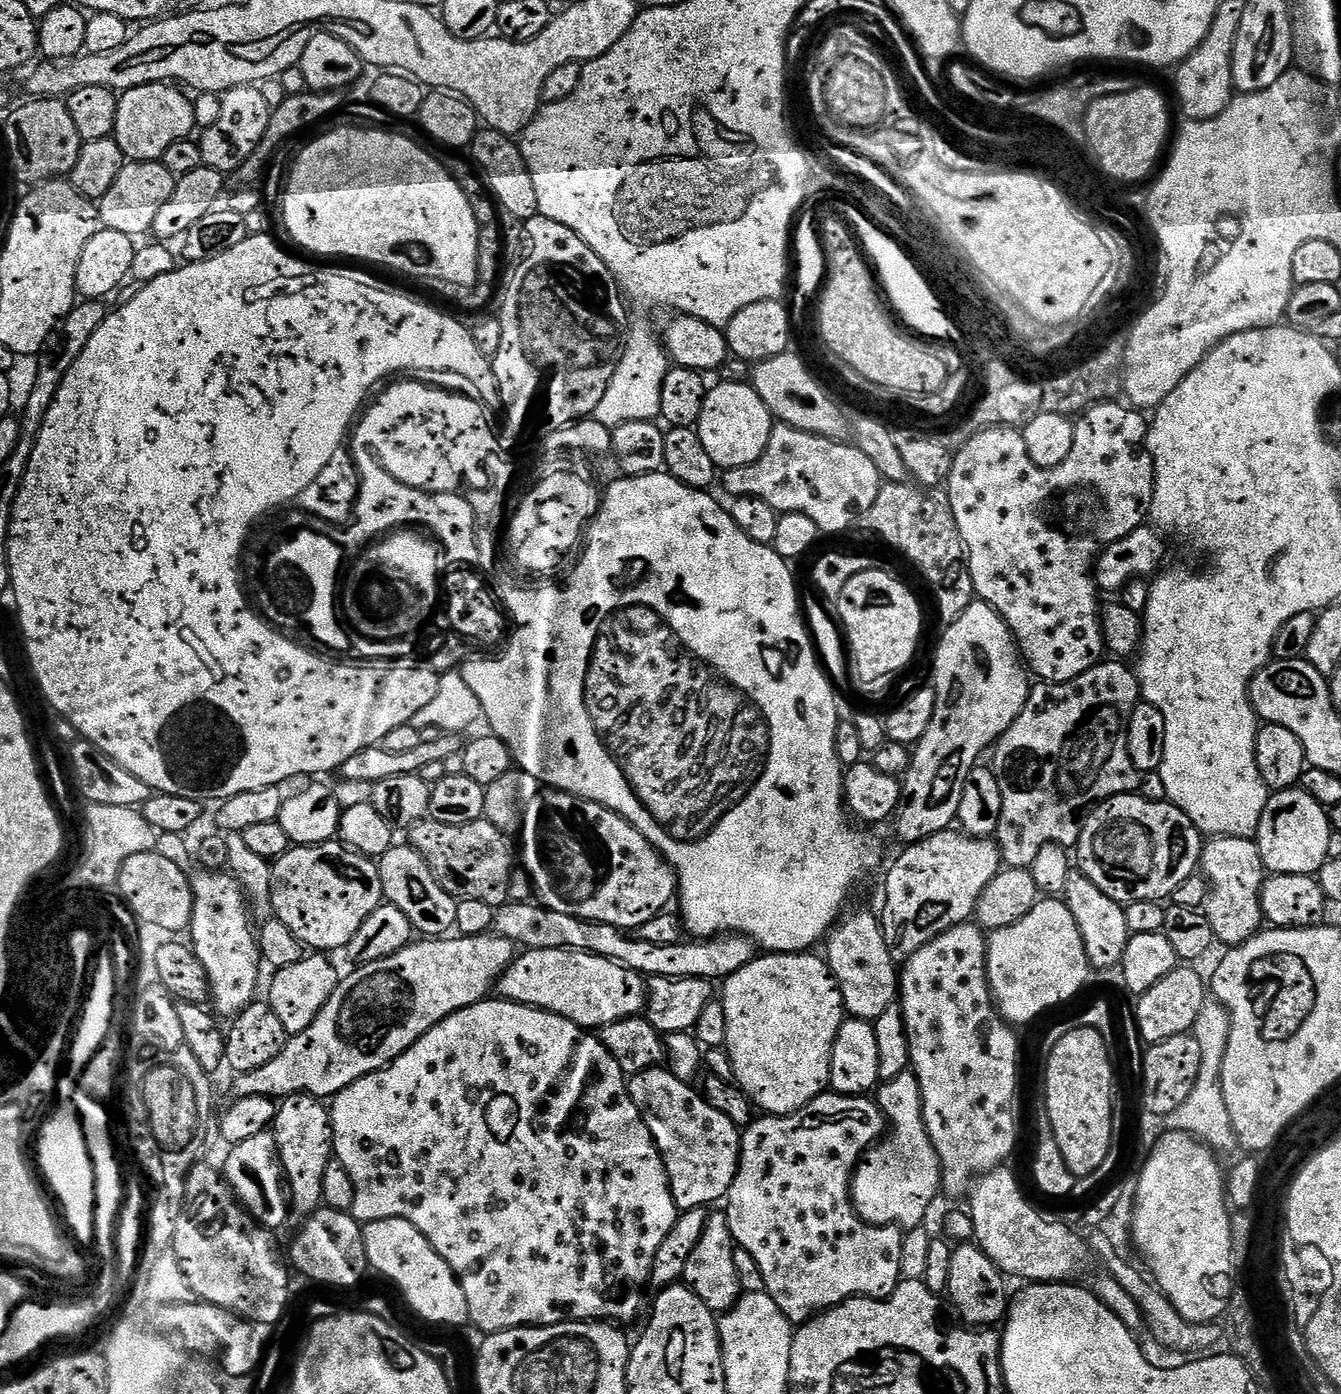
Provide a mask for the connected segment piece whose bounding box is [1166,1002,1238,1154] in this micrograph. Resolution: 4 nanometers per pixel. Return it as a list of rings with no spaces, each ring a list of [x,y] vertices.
[[[1215,1002],[1205,1003],[1204,1008],[1198,1014],[1194,1035],[1198,1047],[1202,1049],[1202,1066],[1198,1078],[1194,1082],[1194,1090],[1190,1090],[1190,1098],[1178,1106],[1171,1116],[1167,1117],[1166,1124],[1169,1129],[1189,1133],[1208,1145],[1217,1153],[1228,1152],[1238,1144],[1238,1137],[1230,1110],[1226,1102],[1226,1094],[1222,1090],[1222,1070],[1224,1069],[1224,1055],[1226,1046],[1230,1042],[1230,1018],[1222,1005]]]

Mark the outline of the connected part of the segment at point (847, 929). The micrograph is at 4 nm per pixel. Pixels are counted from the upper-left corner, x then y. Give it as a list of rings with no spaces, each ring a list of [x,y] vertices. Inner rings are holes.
[[[850,912],[833,927],[827,937],[828,968],[842,990],[845,1013],[853,1020],[875,1022],[897,1003],[900,990],[898,960],[888,949],[877,913],[875,916],[872,912]]]

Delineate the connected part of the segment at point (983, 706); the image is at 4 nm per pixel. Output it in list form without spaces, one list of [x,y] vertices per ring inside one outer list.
[[[973,602],[962,615],[960,615],[954,623],[947,625],[943,629],[944,637],[940,640],[940,645],[936,648],[936,681],[934,687],[936,689],[936,705],[934,706],[934,718],[930,718],[930,726],[926,730],[926,734],[915,745],[912,752],[912,765],[908,768],[908,773],[902,777],[902,799],[898,811],[895,813],[896,832],[904,839],[904,842],[915,842],[923,840],[926,836],[932,836],[936,832],[946,832],[953,827],[954,821],[960,815],[960,803],[962,802],[962,786],[966,782],[966,778],[970,774],[970,770],[977,767],[980,755],[984,751],[991,749],[996,741],[1003,736],[1004,731],[1014,722],[1014,718],[1018,718],[1018,714],[1022,710],[1022,706],[1026,702],[1030,691],[1029,673],[1026,671],[1026,665],[1018,651],[1018,645],[1013,637],[1012,632],[1008,628],[1006,621],[992,609],[989,604],[983,602]]]

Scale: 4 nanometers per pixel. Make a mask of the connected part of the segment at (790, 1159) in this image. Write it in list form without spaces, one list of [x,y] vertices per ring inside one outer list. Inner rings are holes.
[[[831,1090],[793,1116],[765,1115],[743,1129],[740,1165],[726,1197],[730,1234],[758,1262],[764,1291],[778,1302],[778,1310],[793,1326],[857,1296],[885,1300],[901,1281],[904,1232],[895,1224],[867,1224],[852,1204],[852,1173],[860,1157],[885,1132],[886,1117],[875,1099],[839,1096]]]

